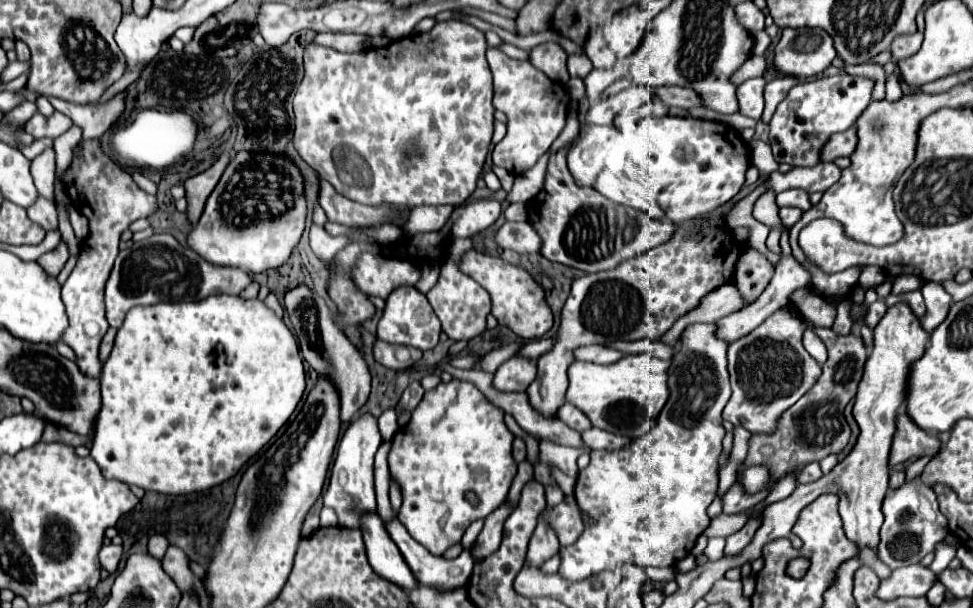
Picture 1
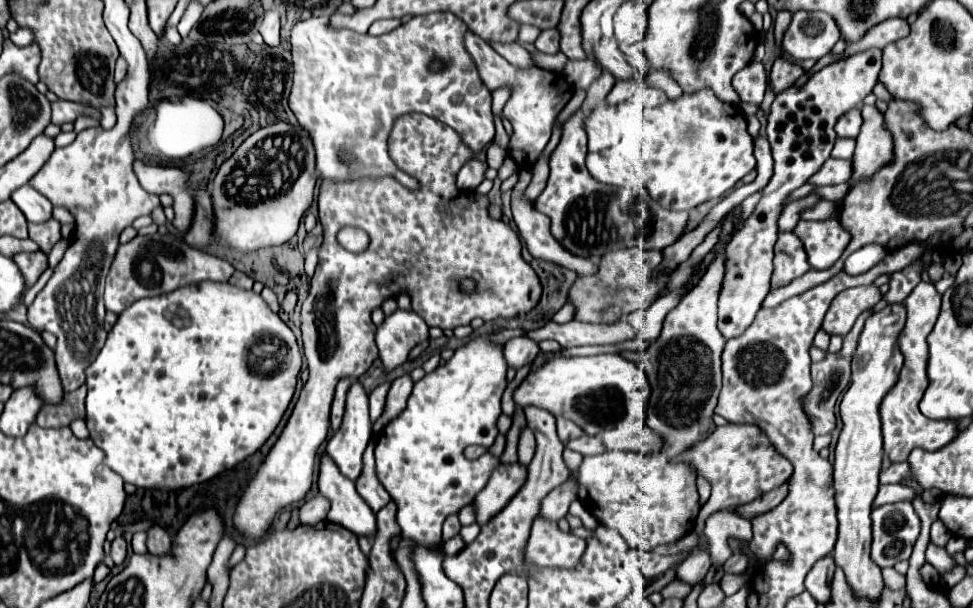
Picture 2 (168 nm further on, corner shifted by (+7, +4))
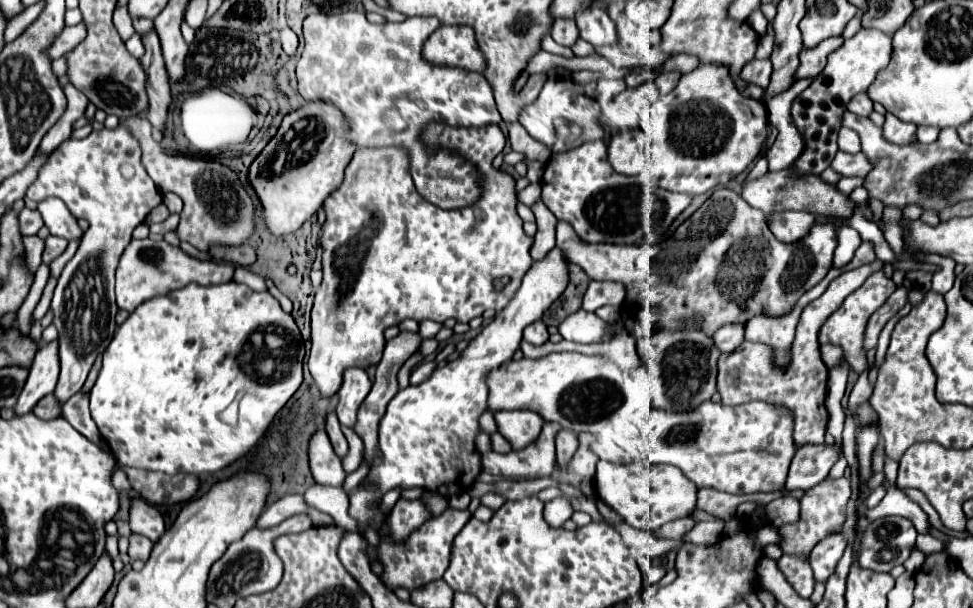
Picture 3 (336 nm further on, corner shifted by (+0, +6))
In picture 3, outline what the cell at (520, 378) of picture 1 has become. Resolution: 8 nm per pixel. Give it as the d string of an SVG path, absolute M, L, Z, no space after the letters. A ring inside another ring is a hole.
M535 321L531 323L525 331L523 331L523 339L533 343L533 345L541 345L549 339L549 333L547 333L547 325L543 321Z

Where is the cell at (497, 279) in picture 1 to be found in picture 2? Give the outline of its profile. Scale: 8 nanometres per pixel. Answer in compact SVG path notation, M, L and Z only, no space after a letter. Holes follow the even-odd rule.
M408 113L398 117L394 123L388 137L388 153L402 171L420 181L418 191L408 191L394 179L358 179L354 183L330 183L324 179L320 185L318 211L324 227L324 241L318 255L318 267L312 277L310 295L302 305L302 341L310 379L302 387L294 413L290 415L282 435L266 455L256 475L250 479L234 509L232 527L246 541L260 541L272 529L274 519L284 511L284 507L302 501L310 491L316 455L330 429L330 405L336 383L346 375L356 381L378 357L378 353L374 353L374 323L370 315L372 309L382 305L386 295L410 291L412 309L422 315L430 327L440 329L470 325L476 317L484 321L522 317L528 315L540 301L542 285L538 275L534 275L534 269L520 255L522 243L518 233L504 221L488 217L486 195L478 195L476 191L460 191L454 185L456 173L472 157L472 151L462 147L456 131L422 113ZM346 225L360 227L370 235L370 247L364 253L350 253L336 241L336 233ZM462 277L470 277L478 283L478 295L462 295L462 291L458 291L456 281Z

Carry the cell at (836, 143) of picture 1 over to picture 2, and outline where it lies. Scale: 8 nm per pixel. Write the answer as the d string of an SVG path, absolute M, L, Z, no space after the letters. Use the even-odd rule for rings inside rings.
M854 109L854 111L848 111L846 115L842 115L842 119L838 119L834 131L842 139L854 139L860 131L860 125L862 125L860 109Z

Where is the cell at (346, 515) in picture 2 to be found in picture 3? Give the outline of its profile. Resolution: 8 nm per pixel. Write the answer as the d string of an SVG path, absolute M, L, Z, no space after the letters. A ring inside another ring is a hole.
M315 431L309 439L309 469L317 483L321 485L333 485L341 487L341 481L345 479L345 471L341 467L341 459L333 453L331 441L325 431Z

